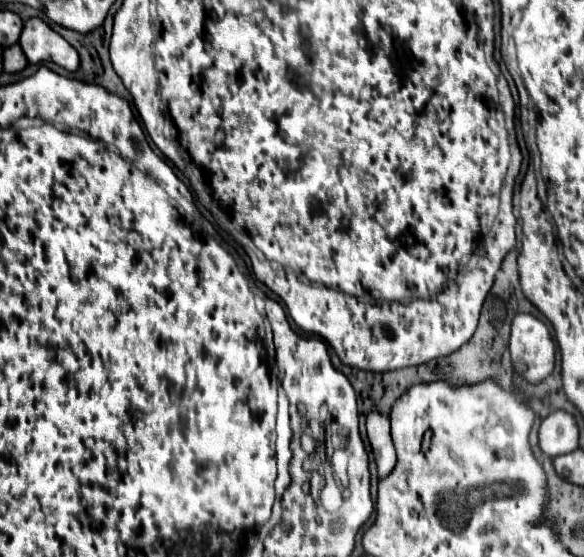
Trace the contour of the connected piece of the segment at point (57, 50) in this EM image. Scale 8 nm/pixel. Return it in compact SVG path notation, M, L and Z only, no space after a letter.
M31 18L25 22L23 30L25 32L21 32L19 44L21 48L25 44L23 50L31 64L51 60L71 72L79 68L81 60L77 50L61 34L57 34L47 22L43 22L41 18Z

